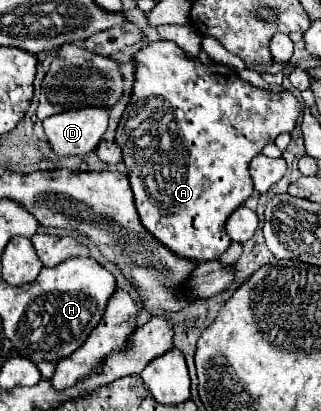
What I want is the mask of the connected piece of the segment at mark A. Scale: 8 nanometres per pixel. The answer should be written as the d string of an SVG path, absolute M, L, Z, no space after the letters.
M153 41L149 45L145 45L143 49L139 49L133 57L135 61L135 81L133 81L133 91L131 91L131 99L129 99L129 105L119 121L119 127L117 127L117 135L115 135L115 143L121 145L123 149L123 163L127 165L127 175L129 175L129 181L131 181L131 189L133 189L133 195L135 195L135 207L137 207L137 213L141 217L141 223L145 225L145 229L149 233L153 233L161 243L169 245L169 249L177 251L179 255L185 255L185 257L191 257L191 259L197 259L197 261L209 261L209 259L217 259L221 257L229 245L231 245L231 237L227 235L225 231L225 223L229 219L229 215L245 203L245 199L253 193L253 183L251 183L251 175L249 175L249 161L261 153L263 145L267 143L273 143L273 139L279 135L279 133L291 133L295 129L295 123L301 115L299 111L299 99L283 89L283 91L269 91L269 89L261 89L261 87L255 87L251 85L249 81L243 81L233 69L229 69L227 65L203 65L199 59L193 59L193 57L187 57L187 53L177 47L177 43L173 41Z

